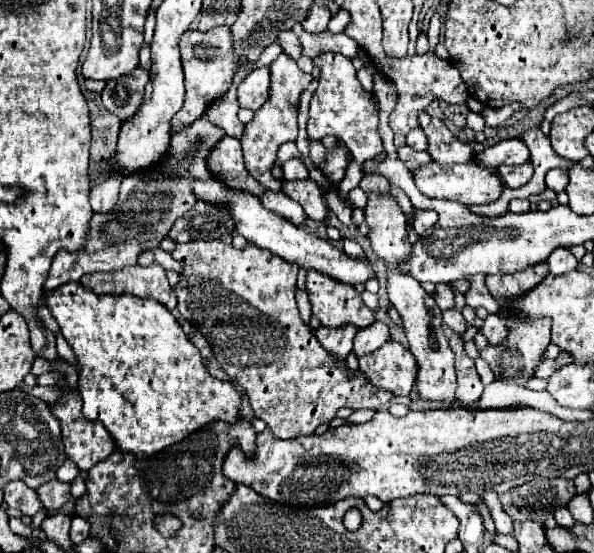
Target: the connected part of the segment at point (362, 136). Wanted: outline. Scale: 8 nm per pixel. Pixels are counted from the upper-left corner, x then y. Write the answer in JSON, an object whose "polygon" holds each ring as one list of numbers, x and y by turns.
{"polygon":[[321,53,321,55,313,57,313,65,319,67,321,73,319,73,319,87,311,99,307,135,315,141,321,141,323,135,335,135,335,137,343,139,343,143,351,151,353,161,347,167,345,179,337,187,341,201,347,201,349,191,355,189,363,177,363,163,383,151,383,143,381,143,381,137,377,131,379,117,373,107,373,97,371,97,371,93,367,93,361,87,351,59,347,59,339,53]]}

